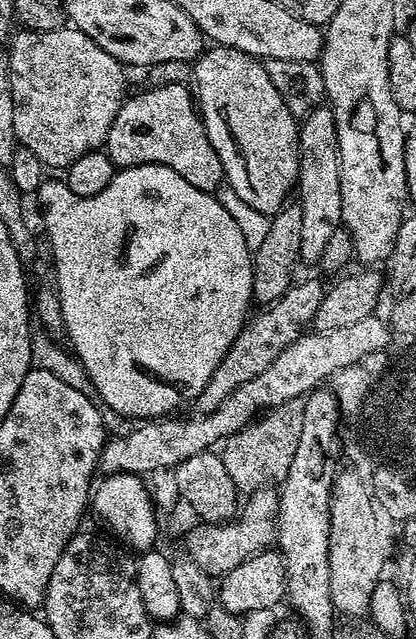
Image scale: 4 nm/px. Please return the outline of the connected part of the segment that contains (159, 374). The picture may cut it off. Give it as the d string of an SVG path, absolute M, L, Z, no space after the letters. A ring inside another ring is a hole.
M132 165L115 172L112 183L100 191L100 195L81 197L68 191L65 180L43 180L38 188L36 200L42 204L42 221L46 224L46 237L50 240L50 253L54 256L54 277L58 280L56 292L60 299L62 329L70 340L69 348L73 356L84 367L88 379L92 379L97 400L107 410L119 413L122 417L142 417L138 419L161 419L179 412L181 405L194 403L205 385L212 379L216 367L220 366L225 353L247 323L251 312L254 288L254 258L240 227L232 220L232 215L220 207L217 196L200 191L188 183L172 167L163 165Z

